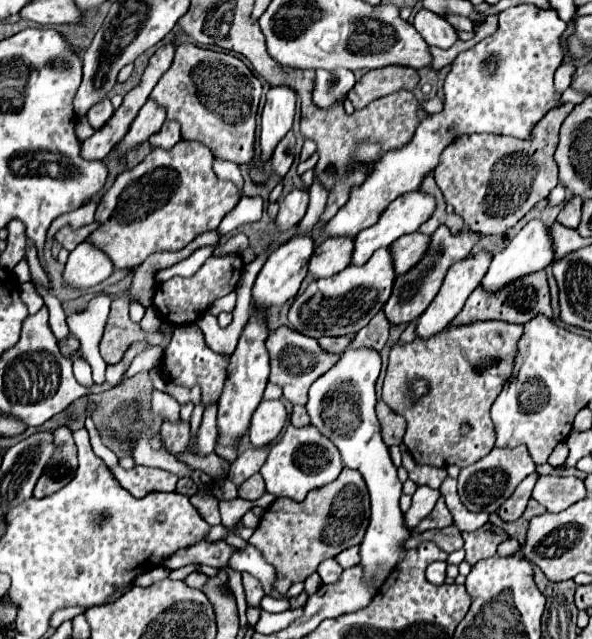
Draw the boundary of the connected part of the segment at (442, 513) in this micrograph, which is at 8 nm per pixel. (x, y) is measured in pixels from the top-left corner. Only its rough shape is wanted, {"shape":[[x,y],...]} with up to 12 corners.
{"shape":[[443,499],[431,515],[417,527],[443,529],[451,525],[451,513]]}

